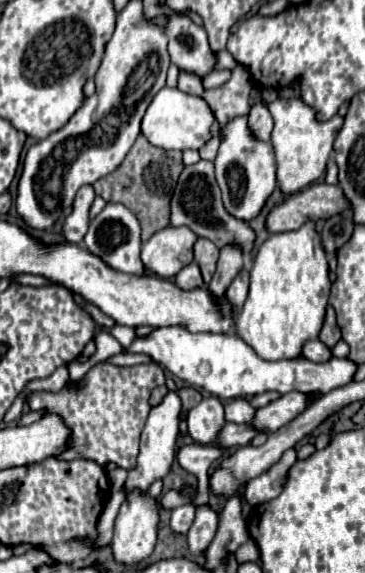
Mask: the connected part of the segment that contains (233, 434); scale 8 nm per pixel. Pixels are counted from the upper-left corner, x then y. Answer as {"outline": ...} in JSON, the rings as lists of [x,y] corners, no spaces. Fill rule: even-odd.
{"outline":[[[225,423],[217,435],[217,445],[221,447],[243,447],[251,443],[251,439],[257,435],[255,429],[249,425],[237,425],[237,423]]]}

